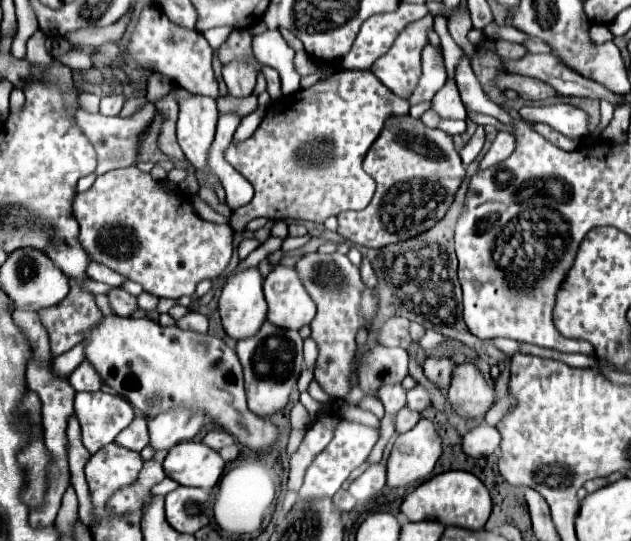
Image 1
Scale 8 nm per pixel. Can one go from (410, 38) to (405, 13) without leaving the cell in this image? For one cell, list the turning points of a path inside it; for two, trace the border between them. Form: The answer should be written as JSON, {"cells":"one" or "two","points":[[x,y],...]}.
{"cells":"two","points":[[371,69],[376,60],[390,50],[396,38],[404,31],[408,24],[417,22],[429,14]]}

